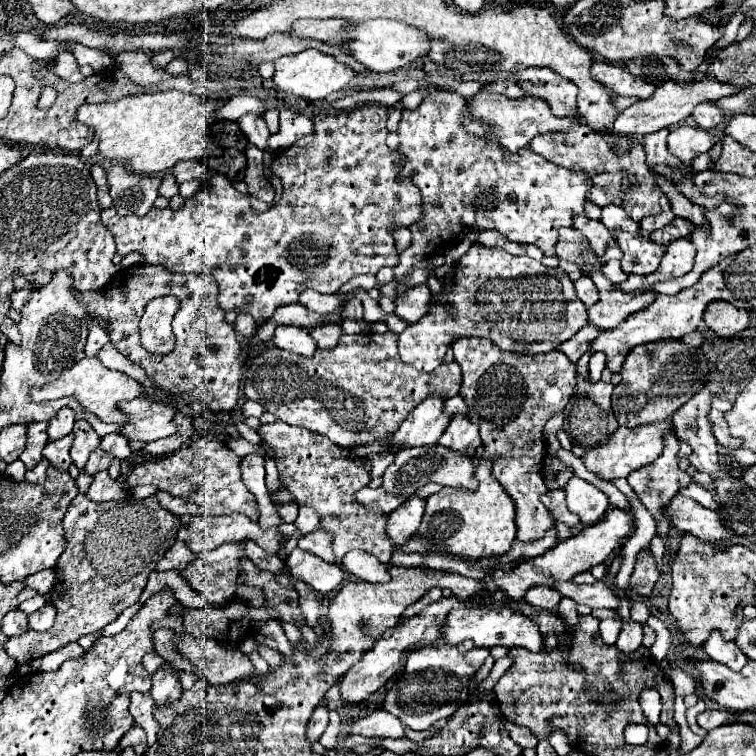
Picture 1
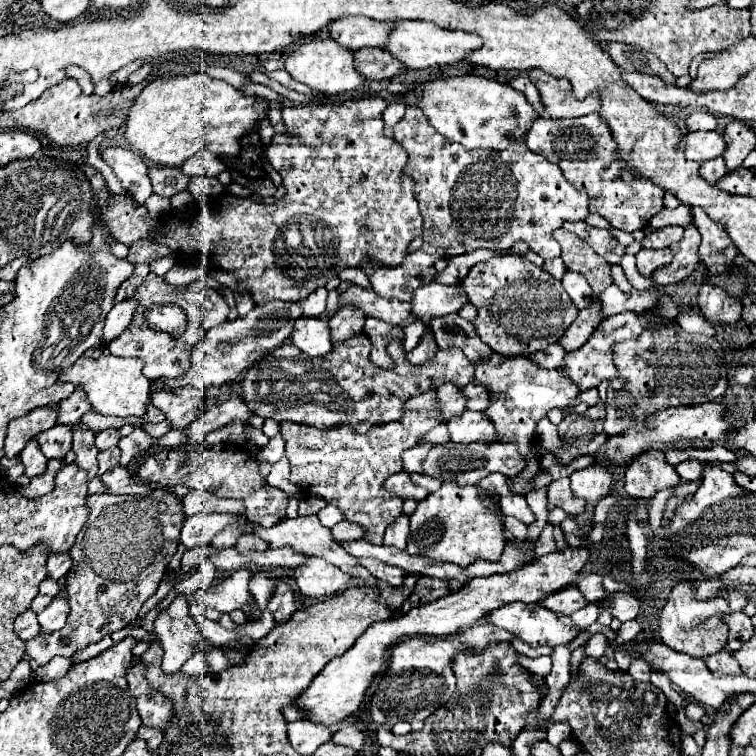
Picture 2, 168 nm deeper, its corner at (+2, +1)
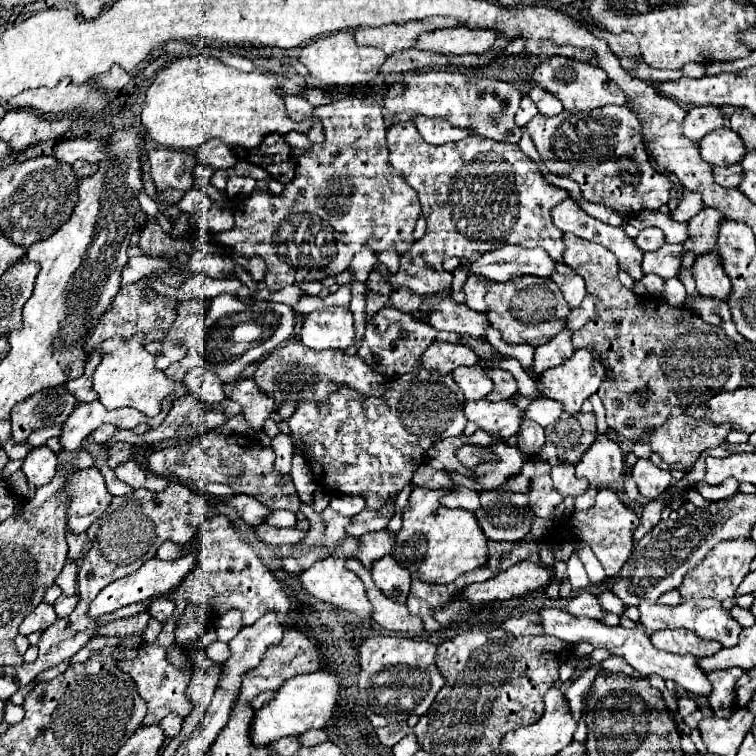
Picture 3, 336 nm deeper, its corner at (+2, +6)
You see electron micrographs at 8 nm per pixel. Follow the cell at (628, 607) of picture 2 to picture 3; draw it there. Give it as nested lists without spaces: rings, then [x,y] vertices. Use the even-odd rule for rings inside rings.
[[[698,598],[698,600],[686,600],[678,606],[664,606],[658,602],[648,602],[642,600],[640,606],[640,622],[646,630],[650,632],[658,632],[658,630],[666,630],[666,628],[686,628],[692,630],[696,636],[704,638],[704,640],[716,640],[722,646],[736,646],[738,644],[738,634],[742,630],[742,626],[730,616],[728,610],[724,610],[720,606],[718,600],[712,598]]]

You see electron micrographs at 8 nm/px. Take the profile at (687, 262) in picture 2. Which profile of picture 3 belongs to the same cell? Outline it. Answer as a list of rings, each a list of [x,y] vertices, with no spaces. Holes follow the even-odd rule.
[[[702,208],[690,224],[690,238],[684,242],[686,250],[694,254],[704,254],[716,248],[716,236],[720,232],[720,224],[724,222],[724,214],[716,208]]]

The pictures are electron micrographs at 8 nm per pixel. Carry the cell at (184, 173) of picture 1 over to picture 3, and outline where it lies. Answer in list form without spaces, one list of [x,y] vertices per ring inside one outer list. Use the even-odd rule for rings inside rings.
[[[208,140],[208,144],[202,144],[198,158],[210,164],[214,170],[228,170],[238,162],[234,150],[230,146],[224,146],[220,140]]]

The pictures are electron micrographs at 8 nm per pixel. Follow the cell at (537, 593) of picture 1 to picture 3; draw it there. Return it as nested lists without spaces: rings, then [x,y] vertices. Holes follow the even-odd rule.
[[[580,592],[580,596],[568,600],[566,608],[572,616],[584,616],[584,618],[594,618],[594,620],[604,620],[606,610],[598,604],[598,598],[590,592]]]

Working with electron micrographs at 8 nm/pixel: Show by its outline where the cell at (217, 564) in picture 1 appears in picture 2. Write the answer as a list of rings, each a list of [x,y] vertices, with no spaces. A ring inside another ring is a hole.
[[[242,535],[236,545],[234,545],[236,551],[244,553],[244,551],[266,551],[268,549],[268,543],[262,541],[260,537],[252,537],[252,535]]]

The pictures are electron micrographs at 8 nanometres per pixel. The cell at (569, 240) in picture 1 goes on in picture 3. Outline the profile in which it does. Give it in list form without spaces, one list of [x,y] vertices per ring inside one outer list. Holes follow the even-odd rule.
[[[564,234],[566,252],[564,264],[568,264],[586,282],[586,292],[600,302],[596,304],[596,316],[572,334],[574,350],[588,348],[606,366],[606,378],[600,384],[598,396],[606,408],[606,422],[612,430],[626,438],[640,438],[652,428],[660,426],[674,406],[698,406],[720,392],[730,392],[740,386],[742,358],[736,356],[736,344],[728,336],[716,336],[716,326],[706,324],[698,314],[688,308],[674,308],[660,296],[636,296],[618,280],[616,256],[594,242]]]

